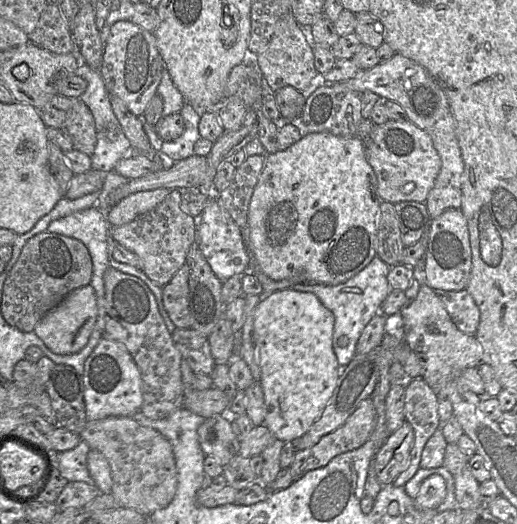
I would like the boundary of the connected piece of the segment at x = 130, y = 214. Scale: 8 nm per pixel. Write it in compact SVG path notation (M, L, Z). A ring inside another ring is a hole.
M159 188L133 193L112 206L107 213L111 226L121 226L148 212L162 202L169 189Z

